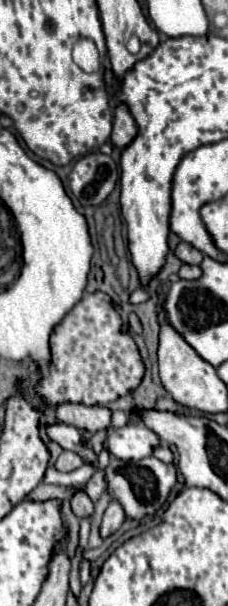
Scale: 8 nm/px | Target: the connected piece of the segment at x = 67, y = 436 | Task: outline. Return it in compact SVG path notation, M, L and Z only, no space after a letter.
M51 423L51 425L45 425L45 431L47 431L47 437L51 441L59 443L63 449L79 453L83 457L83 461L97 463L97 455L93 453L93 449L89 445L81 443L81 433L75 427L65 425L65 423Z

